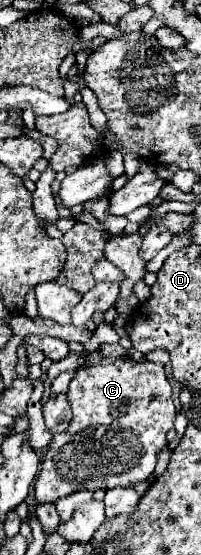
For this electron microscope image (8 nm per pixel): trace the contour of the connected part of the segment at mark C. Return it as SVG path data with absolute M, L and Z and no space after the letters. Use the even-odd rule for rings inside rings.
M102 358L100 364L94 366L80 366L70 380L68 390L68 404L74 408L74 416L68 428L62 434L54 434L46 460L40 466L40 474L34 486L34 500L56 502L62 496L68 496L76 490L108 490L110 488L130 488L136 482L144 482L152 476L156 468L158 454L168 444L166 432L174 426L172 420L176 416L176 408L172 402L172 386L166 378L164 364L144 362L138 364L132 358Z

